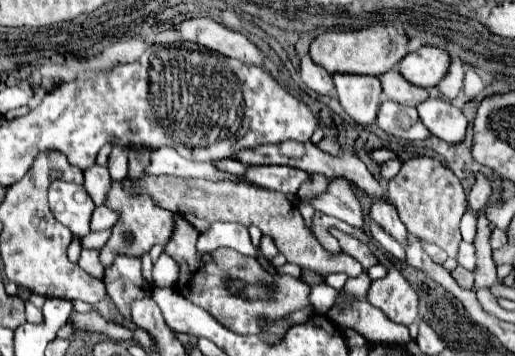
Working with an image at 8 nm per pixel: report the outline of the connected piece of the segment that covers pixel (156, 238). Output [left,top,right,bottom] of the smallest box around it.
[100,181,174,267]

